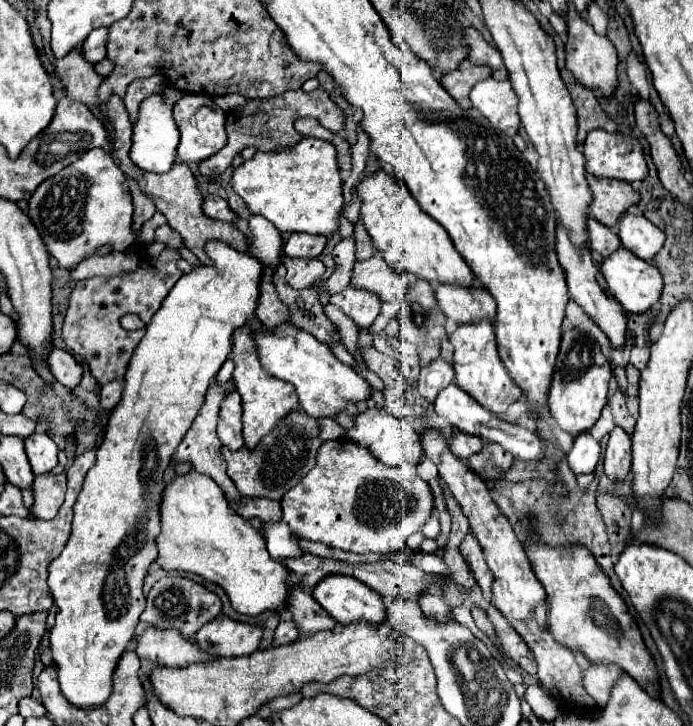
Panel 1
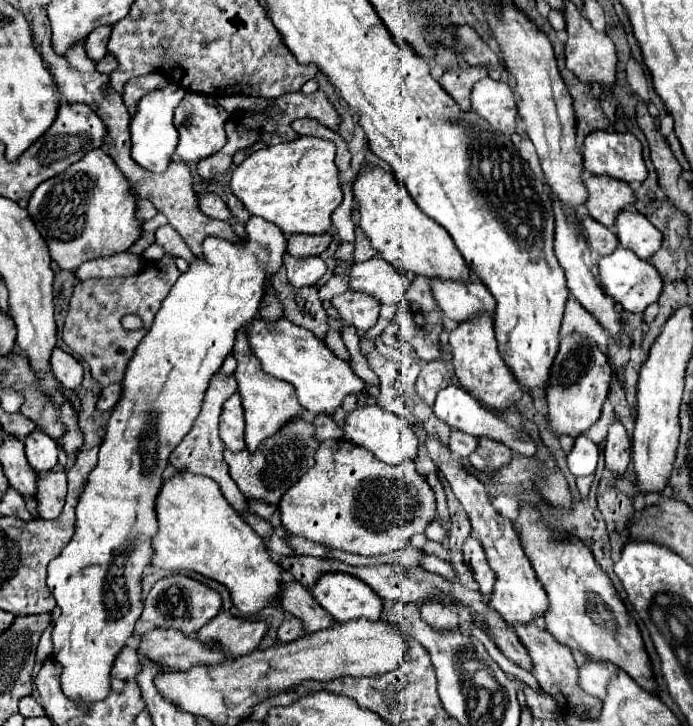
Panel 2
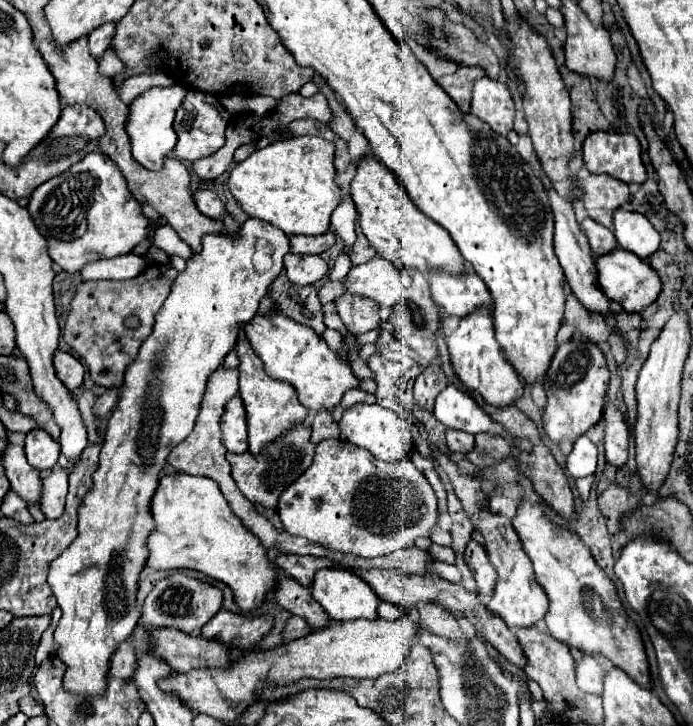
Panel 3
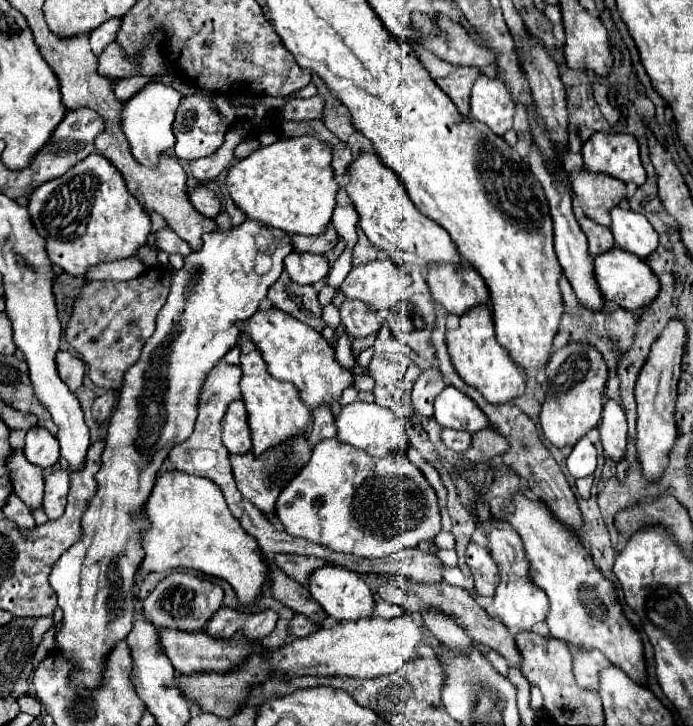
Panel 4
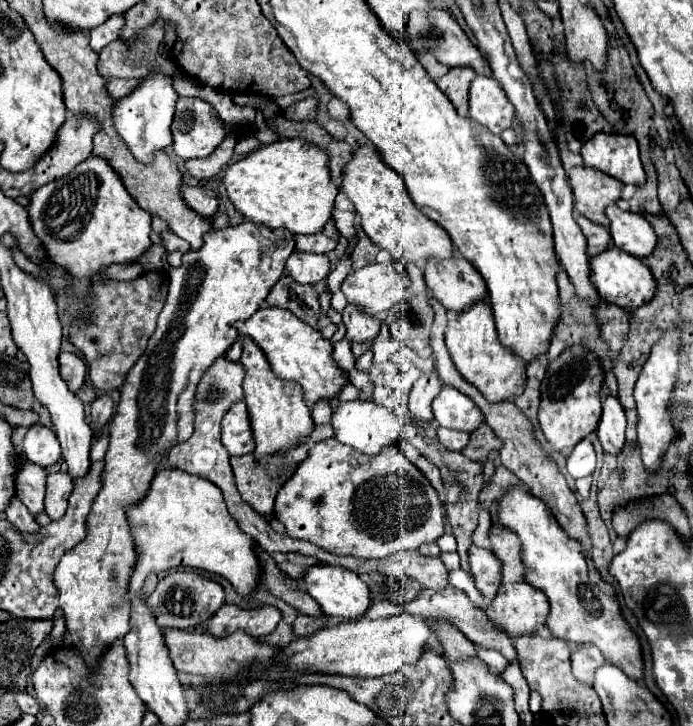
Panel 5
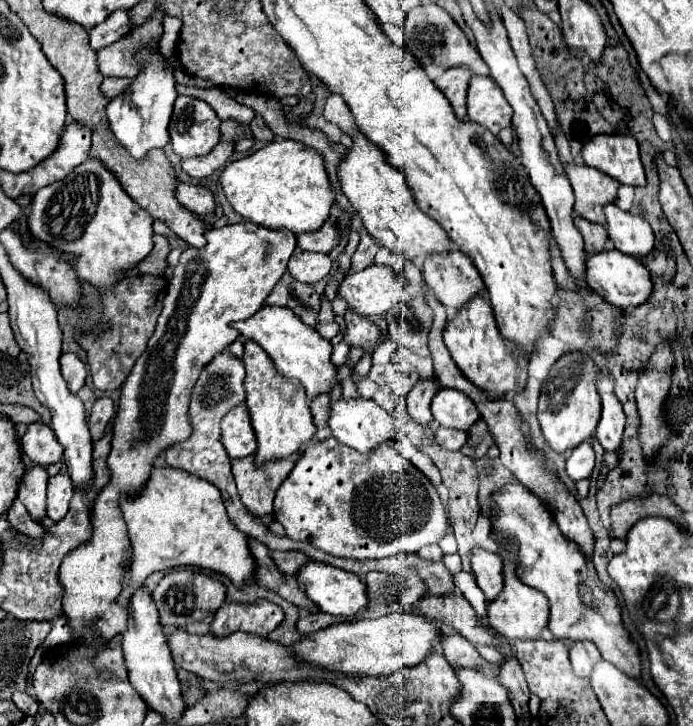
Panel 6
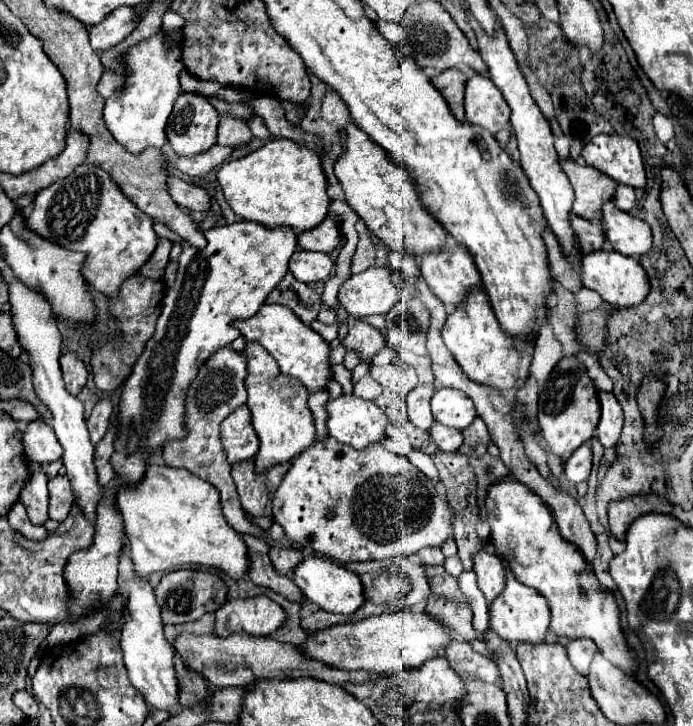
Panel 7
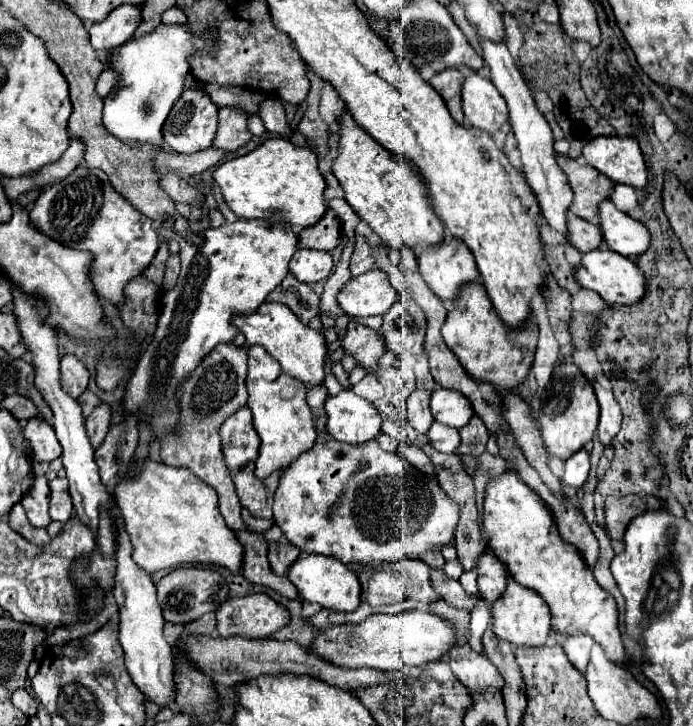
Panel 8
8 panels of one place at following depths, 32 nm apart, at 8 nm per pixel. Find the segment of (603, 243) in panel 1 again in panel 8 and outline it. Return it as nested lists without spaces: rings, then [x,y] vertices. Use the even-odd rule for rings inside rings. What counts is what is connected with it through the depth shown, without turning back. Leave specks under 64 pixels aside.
[[[578,216],[568,218],[568,244],[574,246],[578,252],[590,252],[592,248],[598,248],[602,244],[600,240],[600,230],[596,224],[582,220]]]

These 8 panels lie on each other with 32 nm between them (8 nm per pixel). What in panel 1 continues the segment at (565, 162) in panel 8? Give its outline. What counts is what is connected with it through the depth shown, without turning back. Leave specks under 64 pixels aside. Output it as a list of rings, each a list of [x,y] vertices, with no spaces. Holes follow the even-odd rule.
[[[588,176],[588,186],[592,190],[590,214],[608,228],[614,228],[616,220],[640,200],[638,192],[622,180]]]

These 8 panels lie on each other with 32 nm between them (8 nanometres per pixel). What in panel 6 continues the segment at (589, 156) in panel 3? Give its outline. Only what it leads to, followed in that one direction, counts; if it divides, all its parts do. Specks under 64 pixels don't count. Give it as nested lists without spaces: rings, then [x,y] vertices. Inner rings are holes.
[[[628,134],[594,136],[592,140],[588,140],[588,144],[584,144],[582,158],[588,166],[612,176],[620,184],[646,184],[638,142]]]

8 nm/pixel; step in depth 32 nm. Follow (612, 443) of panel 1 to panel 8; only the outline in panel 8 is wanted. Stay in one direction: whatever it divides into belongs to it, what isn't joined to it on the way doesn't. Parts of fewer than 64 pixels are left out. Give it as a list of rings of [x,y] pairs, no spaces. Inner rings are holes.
[[[590,380],[592,388],[596,392],[598,404],[600,404],[600,422],[598,422],[598,438],[602,440],[602,444],[612,444],[614,434],[620,430],[620,420],[622,420],[622,412],[620,406],[616,404],[614,396],[610,390],[602,388],[596,380]]]

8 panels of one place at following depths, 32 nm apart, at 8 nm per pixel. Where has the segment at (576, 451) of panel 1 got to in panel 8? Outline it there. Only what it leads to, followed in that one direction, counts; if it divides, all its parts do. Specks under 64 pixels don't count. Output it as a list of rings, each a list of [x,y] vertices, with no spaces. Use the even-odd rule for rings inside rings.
[[[582,448],[580,452],[576,452],[576,456],[568,458],[564,462],[564,466],[566,466],[566,470],[564,470],[562,482],[568,484],[568,486],[574,486],[574,488],[580,488],[586,482],[588,472],[590,472],[590,456]]]

